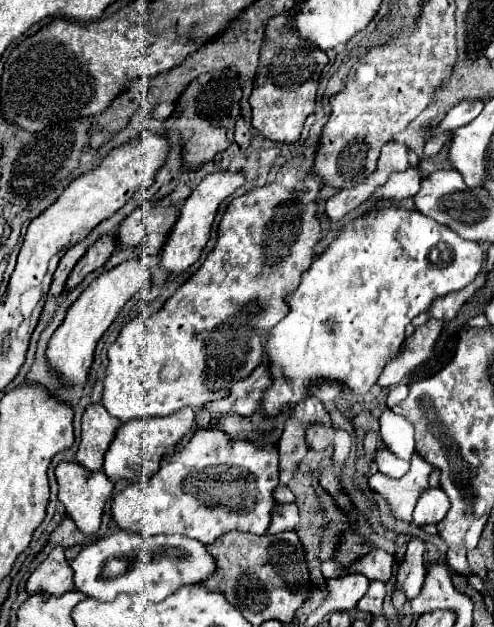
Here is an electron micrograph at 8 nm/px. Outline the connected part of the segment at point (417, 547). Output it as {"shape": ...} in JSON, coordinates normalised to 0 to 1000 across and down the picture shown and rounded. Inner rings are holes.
{"shape":[[[834,861],[826,868],[818,893],[810,896],[798,941],[814,941],[826,960],[838,957],[850,947],[858,915],[858,868],[850,861]]]}

